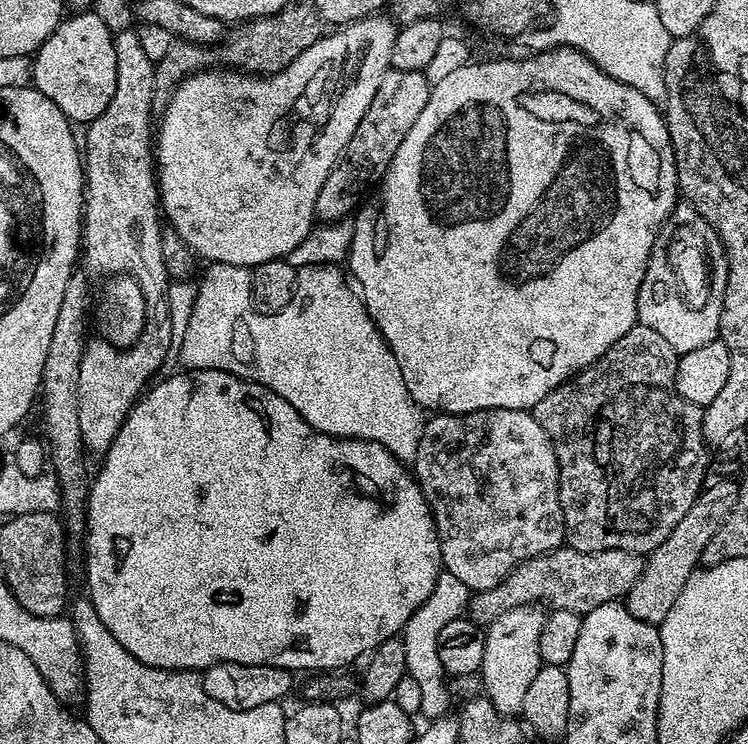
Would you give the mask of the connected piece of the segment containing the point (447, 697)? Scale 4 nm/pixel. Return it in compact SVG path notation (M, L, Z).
M441 571L434 590L422 606L418 606L414 614L407 619L406 626L401 632L400 639L406 650L406 674L414 678L421 689L421 707L419 715L427 721L443 719L449 712L448 706L452 702L448 680L444 667L438 657L438 639L445 624L461 619L467 611L468 601L472 593L464 582L459 581L454 574Z

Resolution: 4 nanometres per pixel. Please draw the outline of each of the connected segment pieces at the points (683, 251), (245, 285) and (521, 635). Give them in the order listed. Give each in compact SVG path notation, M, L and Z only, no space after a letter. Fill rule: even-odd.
M701 216L682 222L678 234L671 231L652 249L652 256L638 290L637 321L658 330L676 353L683 354L706 346L720 335L720 315L728 281L728 253L720 236ZM670 244L670 262L664 262Z
M209 263L205 268L208 269L204 272L200 293L197 294L196 301L192 304L192 313L189 314L188 325L184 328L184 337L181 340L179 337L178 340L180 360L184 363L181 365L185 369L222 370L243 380L253 380L255 384L266 386L270 390L274 390L274 394L286 398L286 402L290 402L290 406L294 406L294 410L298 410L298 414L302 414L302 418L315 432L334 436L338 440L373 440L381 444L383 448L388 448L390 454L397 456L401 462L415 461L418 454L418 442L422 442L422 430L426 419L425 409L416 404L414 398L410 398L410 390L406 390L406 382L402 382L402 370L398 366L398 358L394 358L390 346L384 341L380 331L376 329L376 324L368 313L368 309L365 308L363 299L348 280L340 284L340 312L336 312L336 308L332 308L332 300L328 300L328 296L308 296L308 340L304 340L304 308L288 307L288 312L275 312L273 316L257 312L252 304L252 273L249 269L242 266L214 263Z
M535 604L518 606L508 610L492 624L487 625L484 641L486 650L482 654L482 666L478 673L483 695L503 716L515 717L521 711L526 690L537 677L542 661L538 650L538 638L542 638L542 626L546 615L543 607Z

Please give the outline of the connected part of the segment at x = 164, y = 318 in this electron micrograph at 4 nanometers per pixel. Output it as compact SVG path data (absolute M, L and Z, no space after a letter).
M117 31L115 38L118 82L114 86L114 98L110 98L110 106L87 125L85 132L88 133L82 136L82 260L93 273L133 276L140 283L148 318L144 322L144 332L131 348L117 348L104 338L87 341L78 374L78 422L85 449L97 454L108 451L132 407L149 387L151 376L163 366L168 351L174 348L172 316L168 313L170 277L164 260L166 236L160 233L162 209L154 167L152 99L156 89L156 65L146 58L139 31Z

